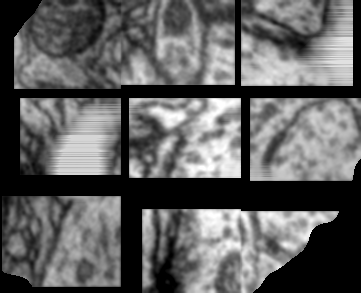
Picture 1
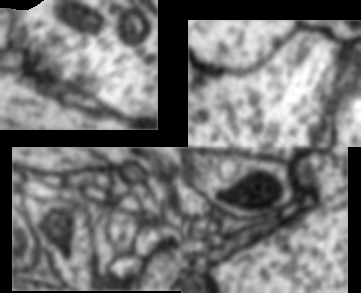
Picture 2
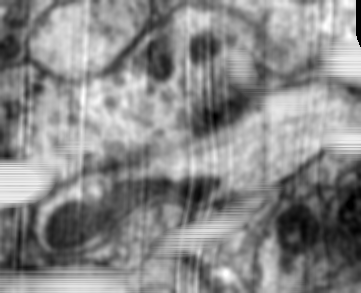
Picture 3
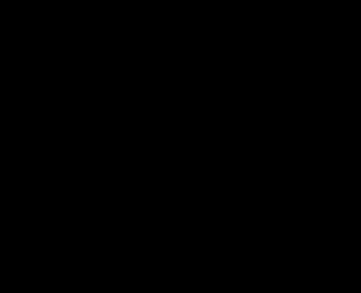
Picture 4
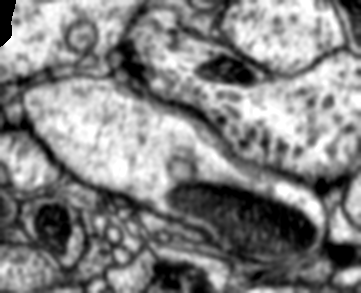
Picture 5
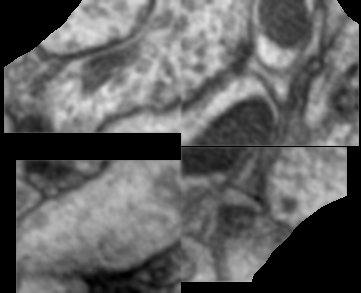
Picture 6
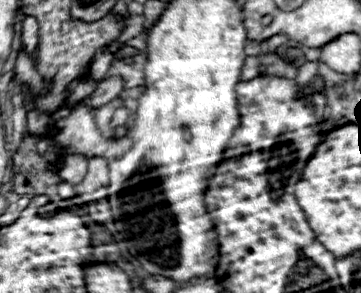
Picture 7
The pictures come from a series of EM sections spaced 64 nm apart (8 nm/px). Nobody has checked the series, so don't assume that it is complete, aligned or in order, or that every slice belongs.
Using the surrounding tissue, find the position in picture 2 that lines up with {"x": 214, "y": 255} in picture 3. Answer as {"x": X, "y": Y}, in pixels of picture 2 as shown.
{"x": 136, "y": 243}

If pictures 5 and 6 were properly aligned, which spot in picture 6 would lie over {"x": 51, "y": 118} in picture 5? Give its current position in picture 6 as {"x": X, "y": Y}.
{"x": 31, "y": 260}

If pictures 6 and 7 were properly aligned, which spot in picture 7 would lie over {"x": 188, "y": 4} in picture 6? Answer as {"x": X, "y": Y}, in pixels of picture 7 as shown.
{"x": 293, "y": 258}

